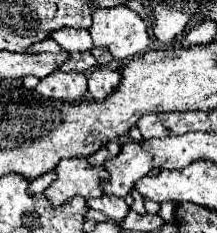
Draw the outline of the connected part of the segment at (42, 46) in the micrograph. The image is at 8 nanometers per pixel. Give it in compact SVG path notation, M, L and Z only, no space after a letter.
M50 37L48 39L44 39L44 41L38 41L38 43L34 43L32 45L32 49L30 51L26 51L26 53L30 53L30 55L38 55L38 53L60 53L62 49L60 49L60 45L58 43L54 43Z

